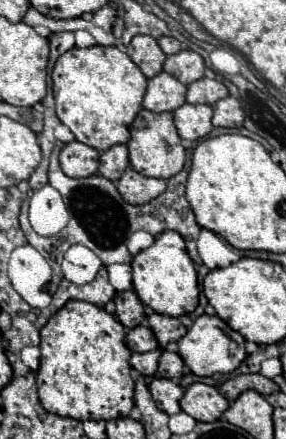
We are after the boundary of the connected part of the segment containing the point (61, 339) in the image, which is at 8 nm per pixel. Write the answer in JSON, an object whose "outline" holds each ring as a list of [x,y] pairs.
{"outline":[[[68,301],[40,331],[40,369],[36,373],[40,403],[46,411],[78,421],[110,421],[128,417],[134,407],[134,381],[130,377],[130,351],[124,345],[126,329],[114,315],[86,301]]]}

